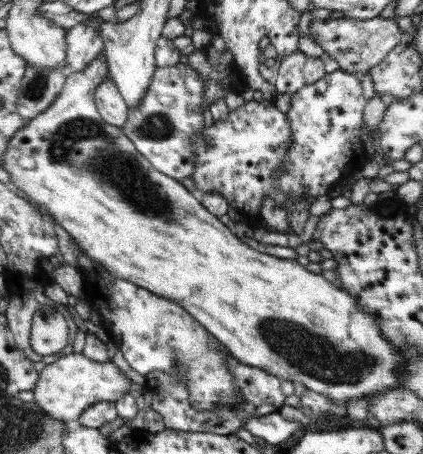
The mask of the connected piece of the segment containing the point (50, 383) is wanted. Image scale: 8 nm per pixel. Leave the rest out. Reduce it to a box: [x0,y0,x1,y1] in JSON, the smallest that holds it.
[31,352,132,425]

